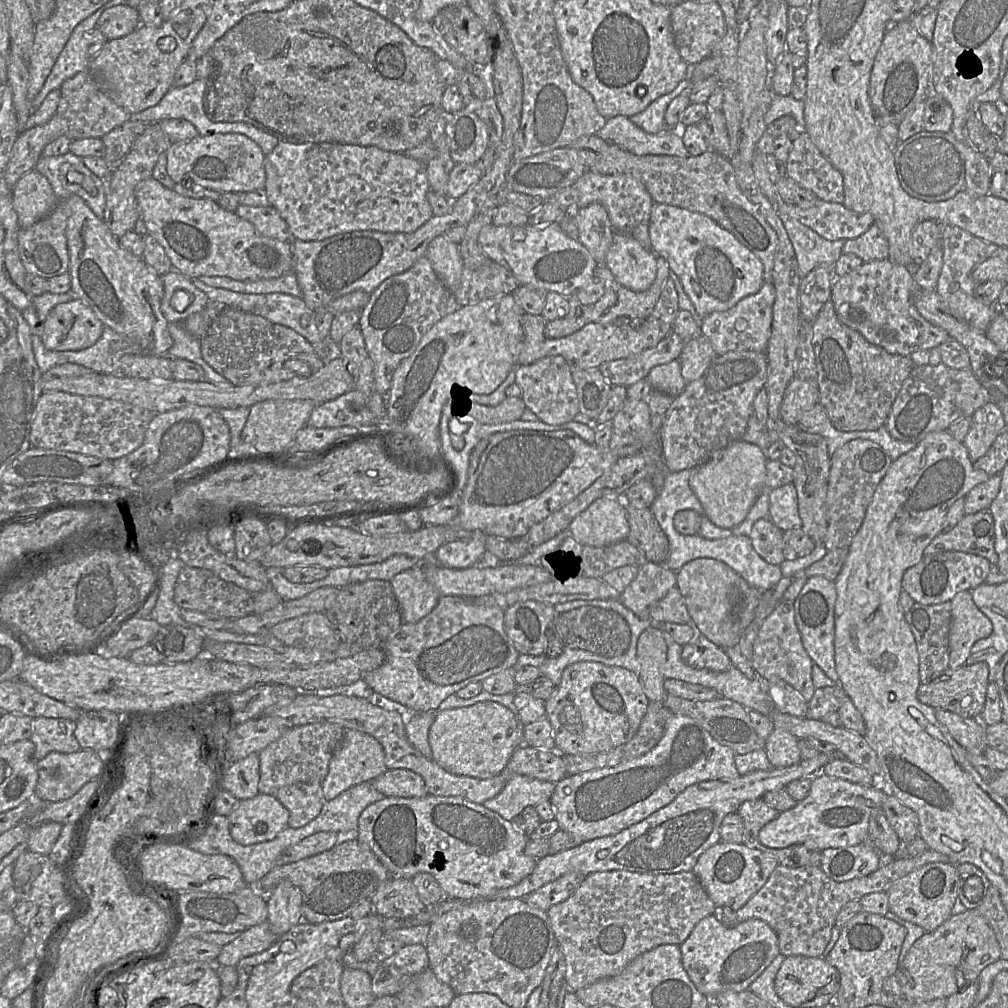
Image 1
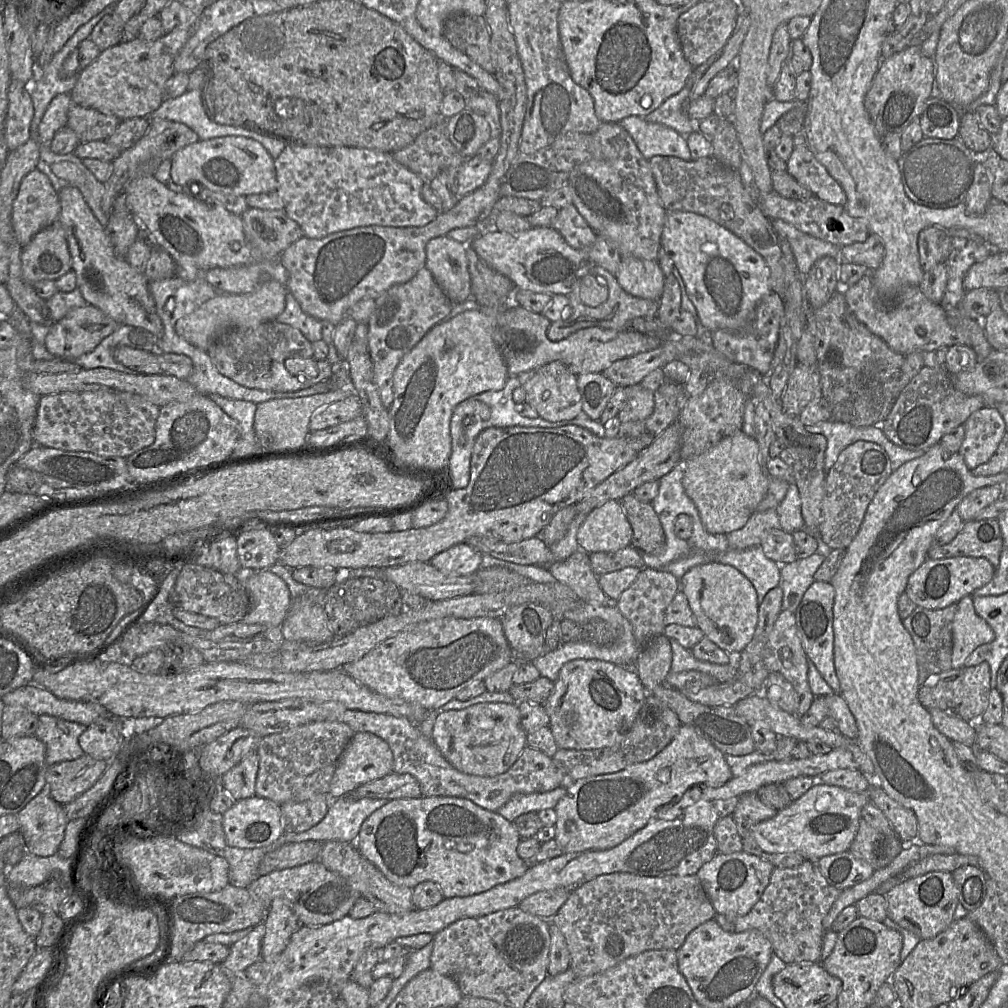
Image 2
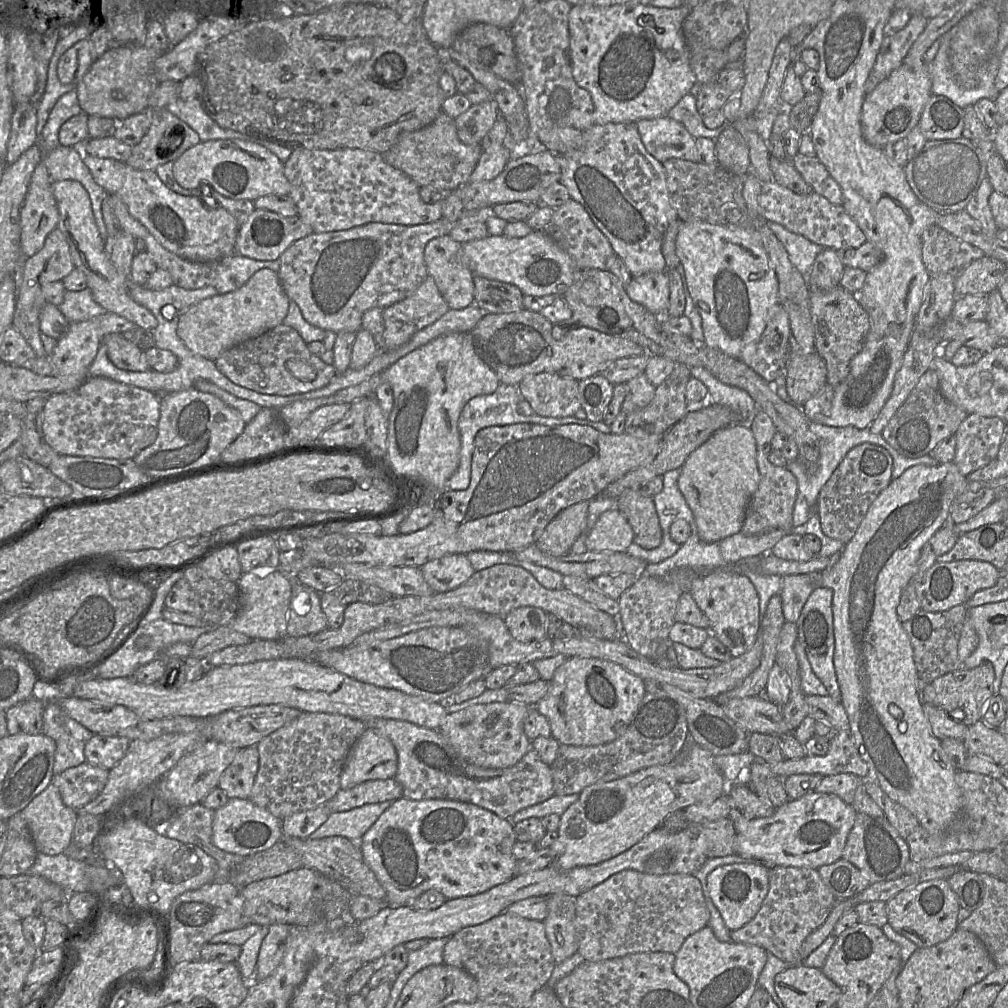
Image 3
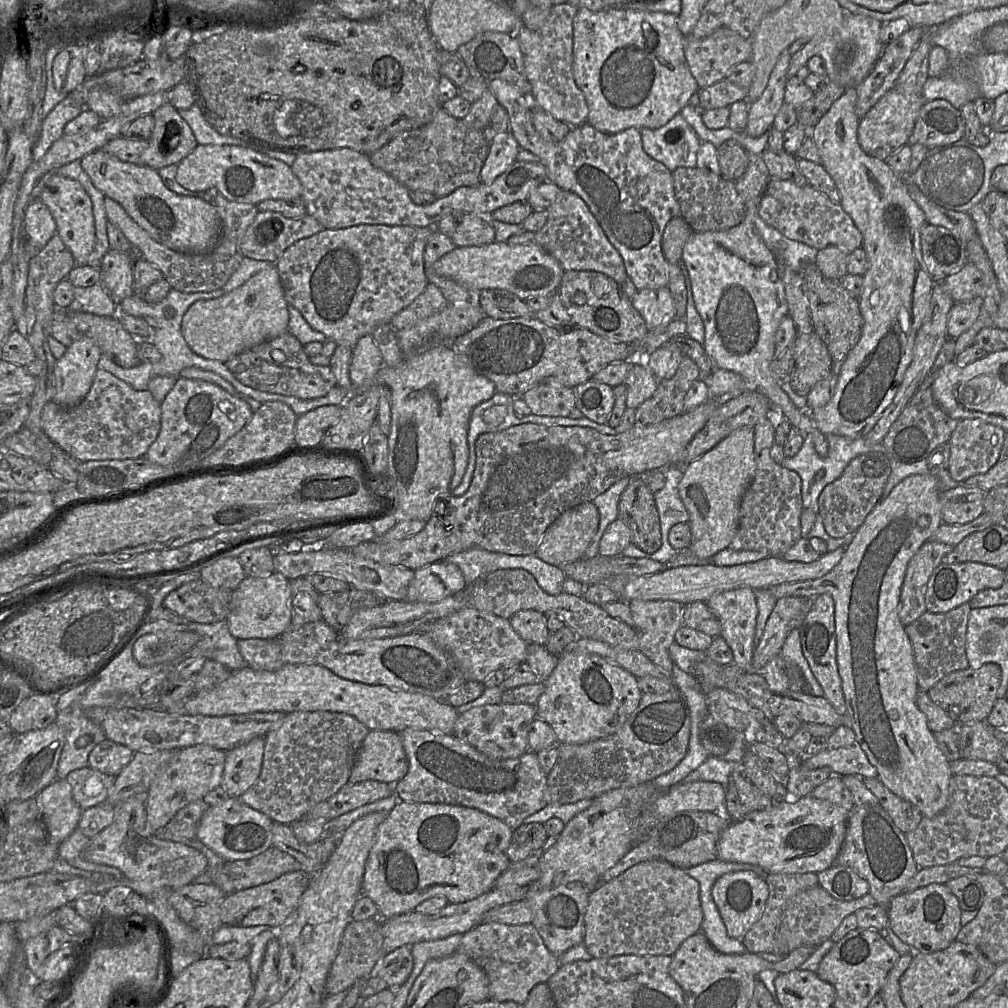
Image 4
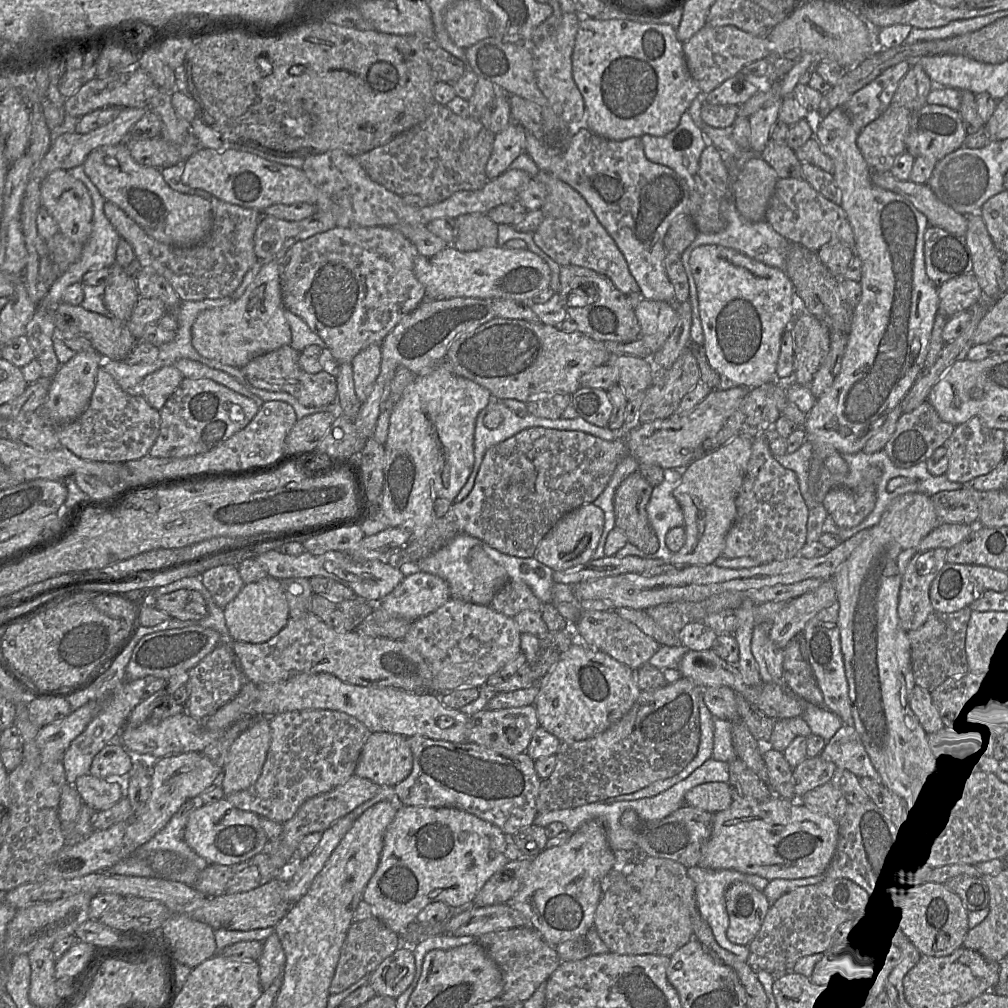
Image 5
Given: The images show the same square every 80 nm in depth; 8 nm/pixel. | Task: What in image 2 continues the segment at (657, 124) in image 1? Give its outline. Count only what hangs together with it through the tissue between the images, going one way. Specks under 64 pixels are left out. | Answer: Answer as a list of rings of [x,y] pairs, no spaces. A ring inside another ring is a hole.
[[[694,72],[690,74],[685,86],[676,94],[666,99],[657,109],[643,117],[646,121],[670,127],[685,139],[698,130],[696,122],[687,114],[687,98],[694,84]]]

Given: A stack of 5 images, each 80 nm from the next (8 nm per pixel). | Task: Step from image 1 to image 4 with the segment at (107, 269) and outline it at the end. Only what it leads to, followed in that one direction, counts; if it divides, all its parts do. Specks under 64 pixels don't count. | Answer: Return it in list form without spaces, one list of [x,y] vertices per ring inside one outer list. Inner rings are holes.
[[[55,173],[45,183],[40,199],[49,208],[56,222],[57,233],[71,251],[75,262],[86,266],[95,246],[96,235],[92,201],[82,184]]]

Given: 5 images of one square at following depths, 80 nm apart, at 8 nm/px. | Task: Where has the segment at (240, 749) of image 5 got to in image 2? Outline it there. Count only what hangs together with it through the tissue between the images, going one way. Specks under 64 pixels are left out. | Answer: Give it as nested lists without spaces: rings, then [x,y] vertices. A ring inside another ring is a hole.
[[[254,751],[225,773],[219,779],[218,786],[224,789],[234,801],[256,796],[258,770],[259,756],[257,751]]]

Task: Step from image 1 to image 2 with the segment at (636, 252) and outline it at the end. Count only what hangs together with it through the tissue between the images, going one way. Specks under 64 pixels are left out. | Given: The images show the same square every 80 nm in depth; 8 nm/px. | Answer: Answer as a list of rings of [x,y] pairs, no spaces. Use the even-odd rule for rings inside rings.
[[[622,256],[616,278],[628,294],[659,301],[666,277],[658,261]]]

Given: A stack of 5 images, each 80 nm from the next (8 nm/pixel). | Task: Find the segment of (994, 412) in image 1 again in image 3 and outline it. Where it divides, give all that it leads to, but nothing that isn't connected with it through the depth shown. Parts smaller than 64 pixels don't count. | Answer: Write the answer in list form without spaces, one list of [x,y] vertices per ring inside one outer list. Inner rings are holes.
[[[969,414],[954,434],[956,437],[956,451],[953,462],[959,472],[966,477],[971,472],[988,465],[997,456],[1005,433],[1006,423],[1000,418]]]

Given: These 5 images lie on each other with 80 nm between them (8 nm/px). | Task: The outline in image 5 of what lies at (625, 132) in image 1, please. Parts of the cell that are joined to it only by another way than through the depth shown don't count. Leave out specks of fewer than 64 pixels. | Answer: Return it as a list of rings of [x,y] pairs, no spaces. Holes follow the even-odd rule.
[[[687,111],[671,133],[665,136],[646,134],[640,138],[648,160],[669,167],[684,179],[697,174],[701,153],[709,143]]]

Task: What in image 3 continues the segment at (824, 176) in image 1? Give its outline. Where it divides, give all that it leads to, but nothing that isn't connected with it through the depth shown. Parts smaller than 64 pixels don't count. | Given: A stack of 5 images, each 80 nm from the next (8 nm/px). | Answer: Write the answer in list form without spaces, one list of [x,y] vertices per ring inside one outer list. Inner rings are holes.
[[[797,153],[791,158],[791,161],[814,192],[825,197],[833,204],[843,205],[843,194],[838,183],[816,156]]]

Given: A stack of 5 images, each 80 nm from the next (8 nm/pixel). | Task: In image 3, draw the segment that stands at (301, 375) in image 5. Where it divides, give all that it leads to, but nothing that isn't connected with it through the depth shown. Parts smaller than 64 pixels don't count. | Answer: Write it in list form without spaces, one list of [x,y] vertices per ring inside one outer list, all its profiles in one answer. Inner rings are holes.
[[[284,324],[234,346],[222,353],[214,362],[218,370],[235,384],[258,393],[278,396],[291,396],[321,389],[337,374],[333,365],[324,363],[309,351],[308,345],[295,329]],[[291,359],[301,360],[314,367],[317,372],[316,378],[309,382],[296,378],[286,366]]]

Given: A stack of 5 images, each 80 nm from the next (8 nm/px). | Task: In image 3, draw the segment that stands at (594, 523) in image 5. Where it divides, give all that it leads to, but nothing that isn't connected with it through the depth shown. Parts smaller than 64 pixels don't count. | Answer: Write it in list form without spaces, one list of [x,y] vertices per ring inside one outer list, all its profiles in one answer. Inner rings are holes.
[[[589,501],[563,509],[545,528],[536,542],[537,547],[551,556],[571,552],[575,541],[586,529]]]

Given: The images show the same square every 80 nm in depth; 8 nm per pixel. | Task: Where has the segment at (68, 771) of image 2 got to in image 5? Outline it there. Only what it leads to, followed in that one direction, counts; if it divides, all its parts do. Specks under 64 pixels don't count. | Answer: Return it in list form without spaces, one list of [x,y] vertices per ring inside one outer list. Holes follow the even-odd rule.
[[[89,773],[78,777],[73,786],[83,804],[95,811],[107,810],[126,796],[126,779],[109,782]]]

